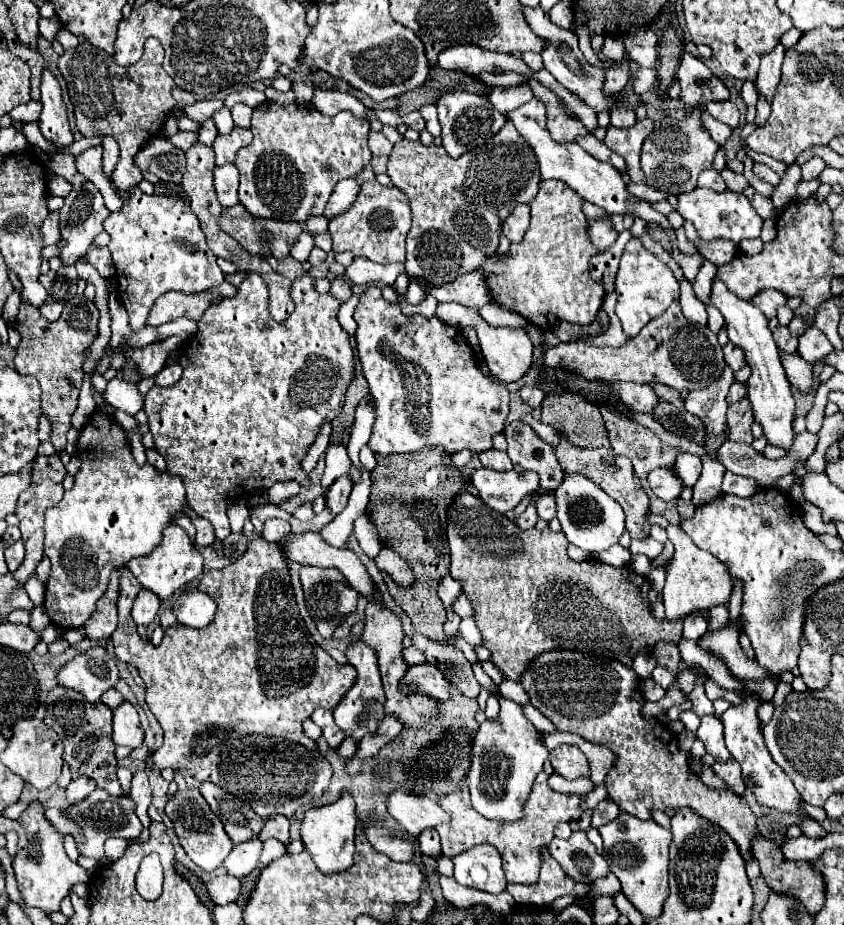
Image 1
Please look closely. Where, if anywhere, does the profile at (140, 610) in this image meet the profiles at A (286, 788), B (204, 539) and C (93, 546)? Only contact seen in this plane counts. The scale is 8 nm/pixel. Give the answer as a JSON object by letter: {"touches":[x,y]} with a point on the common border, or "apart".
{"A":{"touches":[132,606]},"B":"apart","C":"apart"}

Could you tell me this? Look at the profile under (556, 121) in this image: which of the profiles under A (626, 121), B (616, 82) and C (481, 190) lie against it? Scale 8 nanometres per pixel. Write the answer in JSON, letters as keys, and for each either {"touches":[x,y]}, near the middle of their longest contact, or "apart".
{"A":"apart","B":"apart","C":"apart"}

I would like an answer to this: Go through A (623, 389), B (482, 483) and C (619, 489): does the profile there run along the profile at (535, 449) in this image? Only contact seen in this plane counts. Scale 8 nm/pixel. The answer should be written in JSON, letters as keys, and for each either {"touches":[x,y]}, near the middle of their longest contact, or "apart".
{"A":"apart","B":{"touches":[537,474]},"C":{"touches":[557,460]}}

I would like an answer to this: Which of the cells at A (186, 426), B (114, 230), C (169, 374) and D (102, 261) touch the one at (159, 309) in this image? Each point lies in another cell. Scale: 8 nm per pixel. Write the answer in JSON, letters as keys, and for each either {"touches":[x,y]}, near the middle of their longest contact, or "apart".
{"A":{"touches":[206,310]},"B":{"touches":[164,294]},"C":"apart","D":"apart"}

